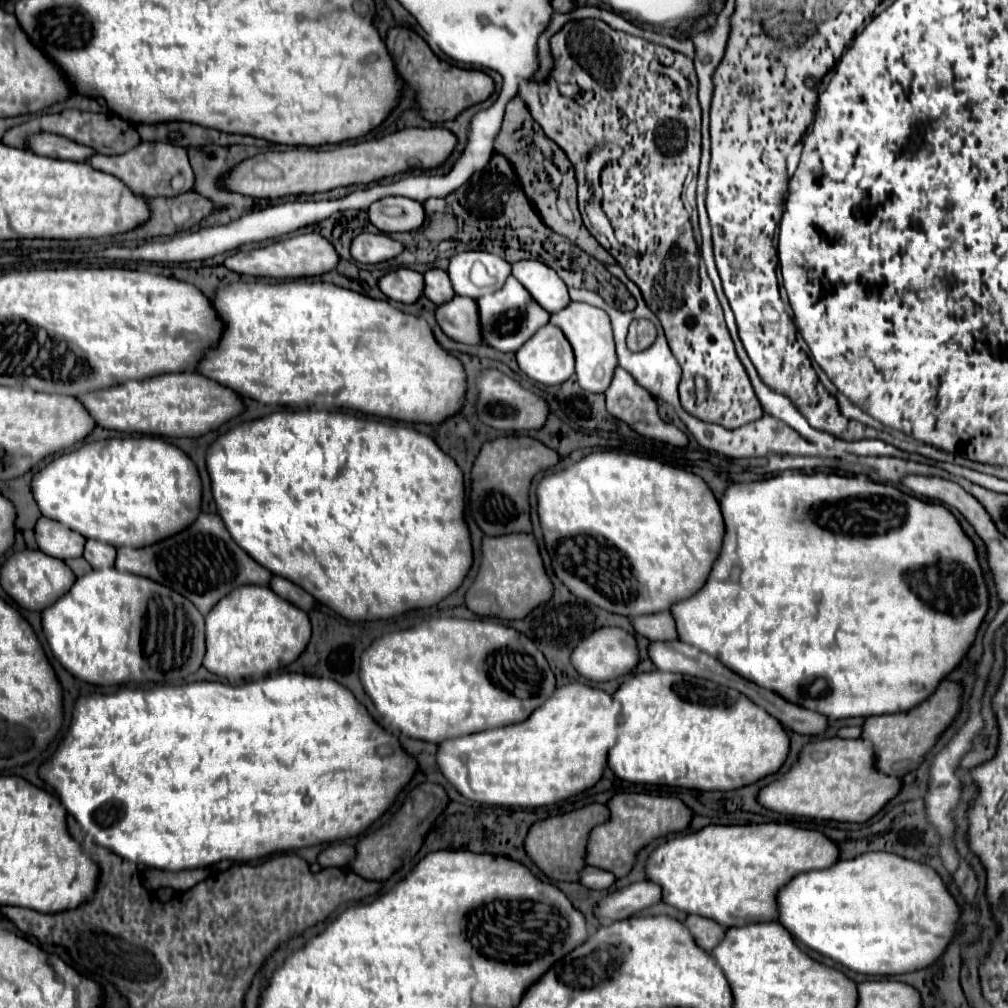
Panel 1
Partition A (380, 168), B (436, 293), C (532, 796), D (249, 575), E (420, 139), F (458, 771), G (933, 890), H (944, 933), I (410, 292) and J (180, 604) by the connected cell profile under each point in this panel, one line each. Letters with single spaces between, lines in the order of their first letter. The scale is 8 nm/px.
A E
B
C F
D
G H
I
J

